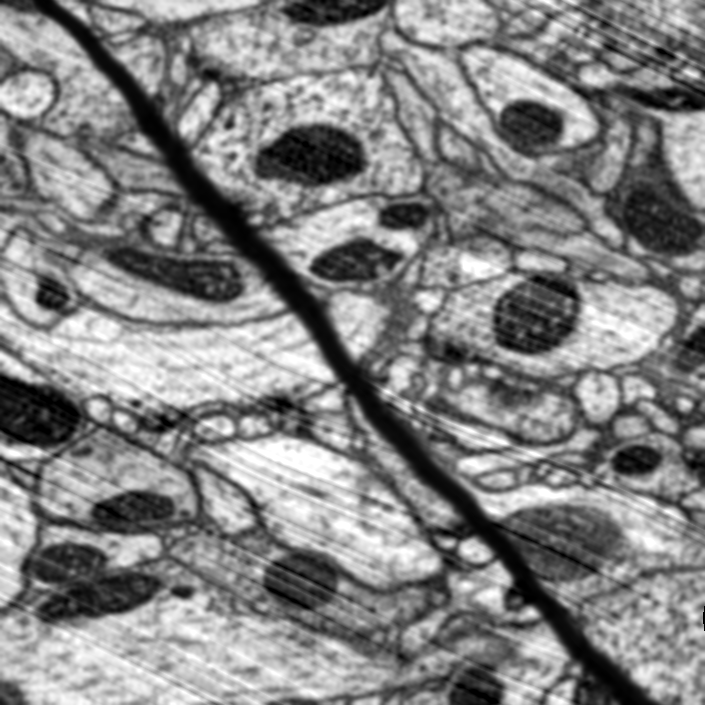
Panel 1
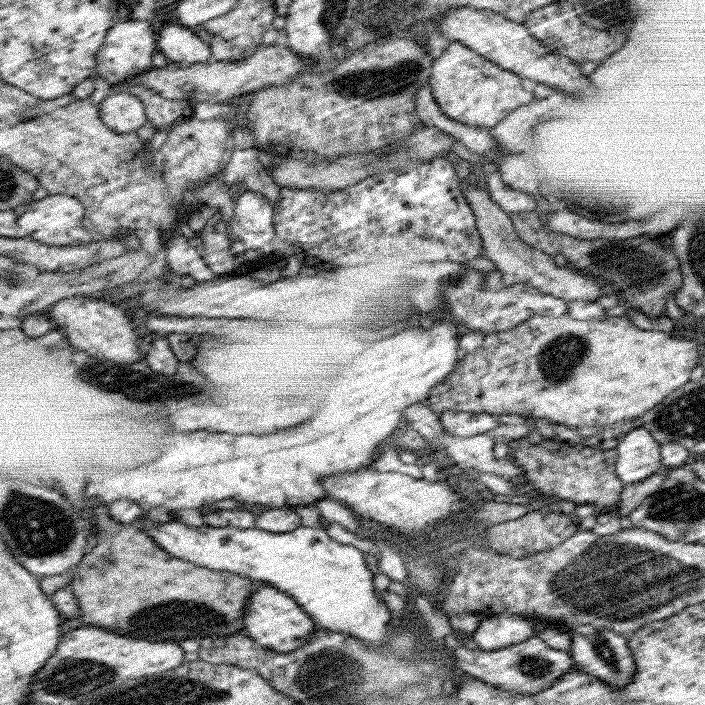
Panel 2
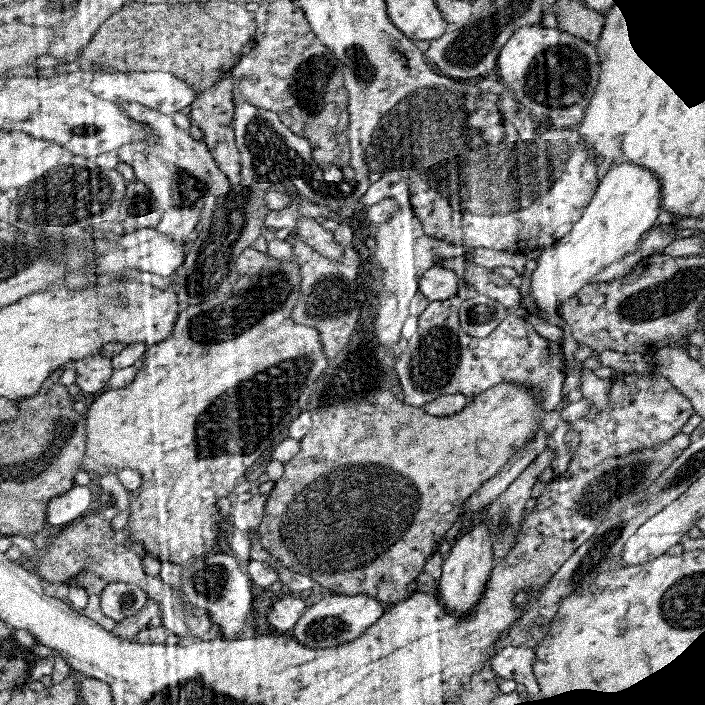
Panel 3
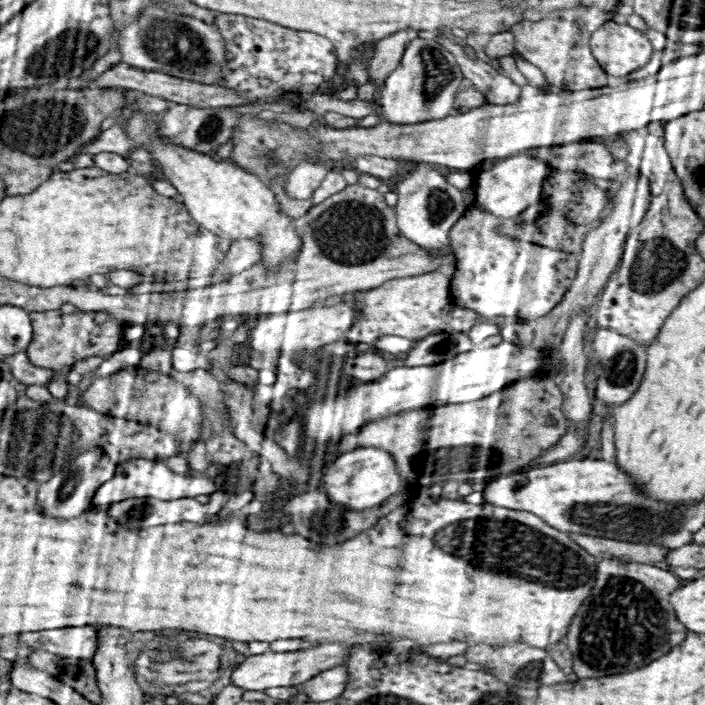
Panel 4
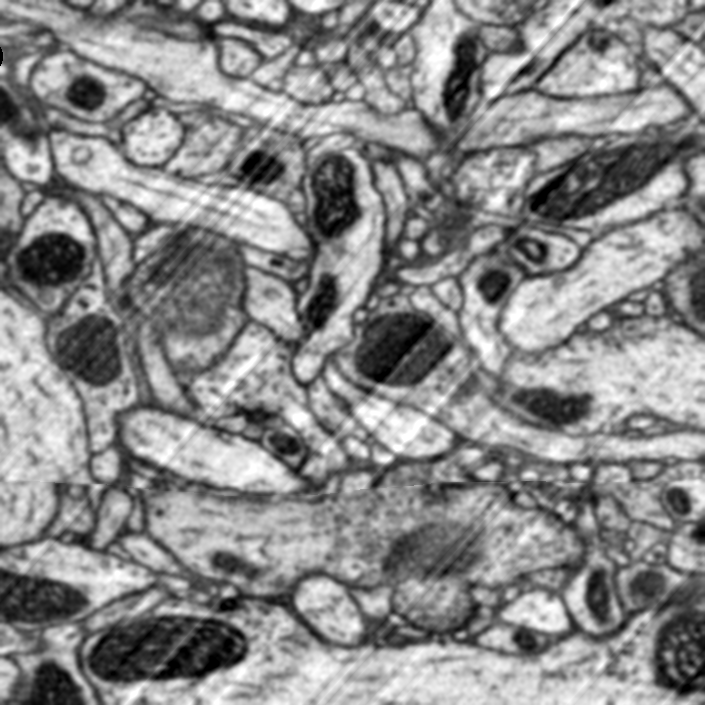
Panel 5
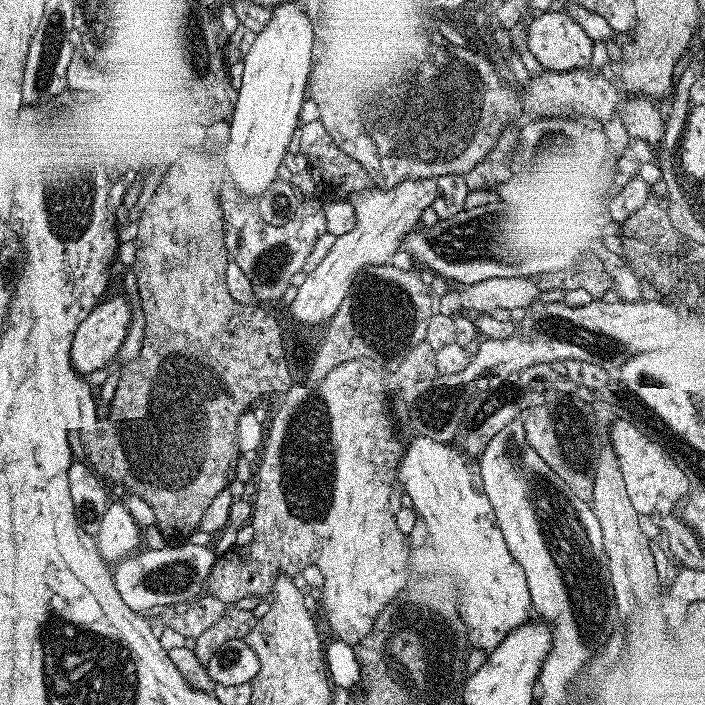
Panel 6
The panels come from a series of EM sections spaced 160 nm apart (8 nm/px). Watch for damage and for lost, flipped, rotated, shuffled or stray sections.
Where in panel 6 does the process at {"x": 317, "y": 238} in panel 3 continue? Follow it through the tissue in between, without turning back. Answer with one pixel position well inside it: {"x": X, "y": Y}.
{"x": 515, "y": 294}

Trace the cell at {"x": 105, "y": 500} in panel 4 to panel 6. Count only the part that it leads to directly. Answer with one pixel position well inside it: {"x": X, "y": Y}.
{"x": 118, "y": 533}

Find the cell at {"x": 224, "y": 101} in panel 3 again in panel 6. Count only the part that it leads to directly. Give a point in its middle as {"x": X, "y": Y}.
{"x": 587, "y": 272}

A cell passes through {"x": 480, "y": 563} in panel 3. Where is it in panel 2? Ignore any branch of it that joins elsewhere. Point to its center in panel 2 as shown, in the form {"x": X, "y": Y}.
{"x": 272, "y": 620}

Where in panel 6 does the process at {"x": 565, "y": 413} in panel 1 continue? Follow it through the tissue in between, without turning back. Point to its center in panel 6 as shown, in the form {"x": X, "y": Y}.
{"x": 235, "y": 624}

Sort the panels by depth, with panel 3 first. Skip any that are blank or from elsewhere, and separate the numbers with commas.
3, 6, 5, 4, 2, 1

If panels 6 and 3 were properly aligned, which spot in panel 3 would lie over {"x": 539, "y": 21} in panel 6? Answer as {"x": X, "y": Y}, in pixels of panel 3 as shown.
{"x": 436, "y": 9}

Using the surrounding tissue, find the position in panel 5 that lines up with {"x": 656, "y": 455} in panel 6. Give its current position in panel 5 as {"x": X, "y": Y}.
{"x": 568, "y": 62}

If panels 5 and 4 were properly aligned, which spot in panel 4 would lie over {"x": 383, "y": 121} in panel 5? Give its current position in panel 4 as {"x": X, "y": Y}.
{"x": 394, "y": 8}

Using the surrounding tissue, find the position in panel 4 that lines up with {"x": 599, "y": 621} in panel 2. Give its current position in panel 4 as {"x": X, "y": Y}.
{"x": 56, "y": 481}

